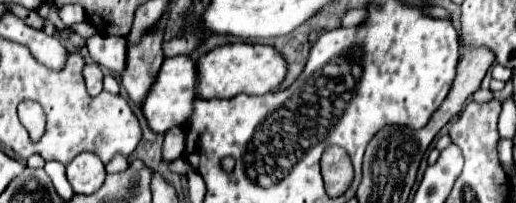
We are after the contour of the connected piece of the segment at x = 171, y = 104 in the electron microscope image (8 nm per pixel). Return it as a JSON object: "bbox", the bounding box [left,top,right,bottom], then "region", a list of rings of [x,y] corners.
{"bbox":[142,54,198,134],"region":[[[188,54],[166,58],[160,68],[160,76],[156,78],[142,106],[142,112],[148,118],[148,126],[158,134],[174,126],[184,126],[192,116],[192,100],[196,100],[196,84],[198,84],[198,68]]]}

